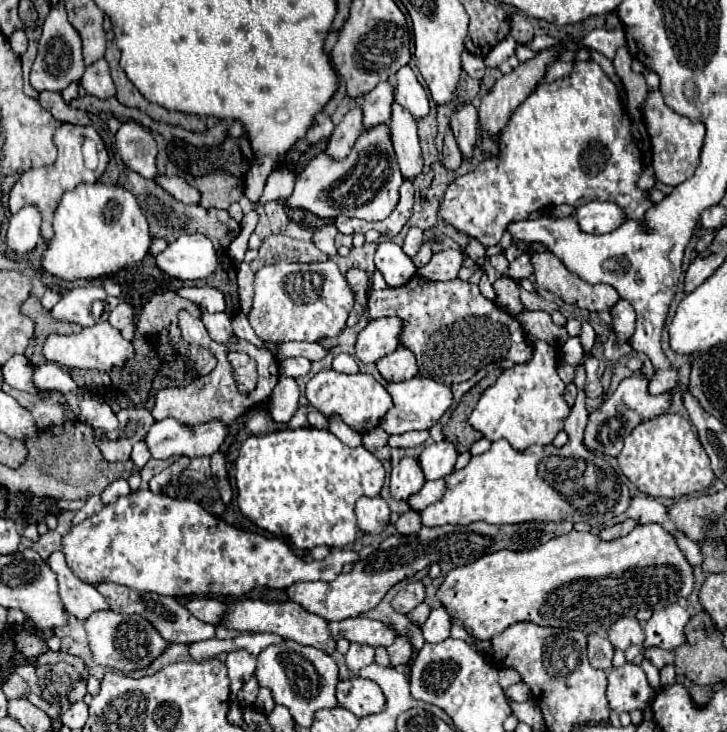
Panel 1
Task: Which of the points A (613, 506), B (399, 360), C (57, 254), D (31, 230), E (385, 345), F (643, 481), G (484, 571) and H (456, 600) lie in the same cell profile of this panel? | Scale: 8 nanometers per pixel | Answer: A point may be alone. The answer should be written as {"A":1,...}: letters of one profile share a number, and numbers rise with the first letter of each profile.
{"A":1,"B":2,"C":3,"D":4,"E":5,"F":6,"G":7,"H":7}

